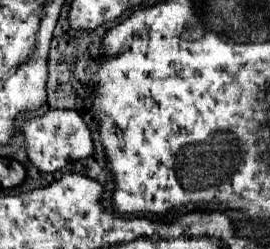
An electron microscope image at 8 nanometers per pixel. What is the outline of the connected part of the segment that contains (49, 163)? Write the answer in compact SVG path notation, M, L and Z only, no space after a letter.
M67 109L47 111L41 117L33 117L33 119L23 121L21 131L25 135L25 149L27 149L31 163L45 173L59 171L73 161L91 157L95 151L91 131L89 131L89 127L83 121L79 111L67 111Z

